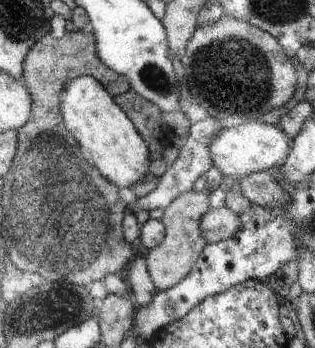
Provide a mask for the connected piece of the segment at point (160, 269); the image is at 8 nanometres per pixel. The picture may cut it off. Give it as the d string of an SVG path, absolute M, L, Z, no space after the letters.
M191 190L187 193L180 193L164 211L161 221L165 227L164 241L159 247L150 250L145 259L148 274L156 285L157 291L171 289L191 274L192 267L198 262L208 245L204 240L203 232L200 231L200 223L210 208L207 190L200 193Z

